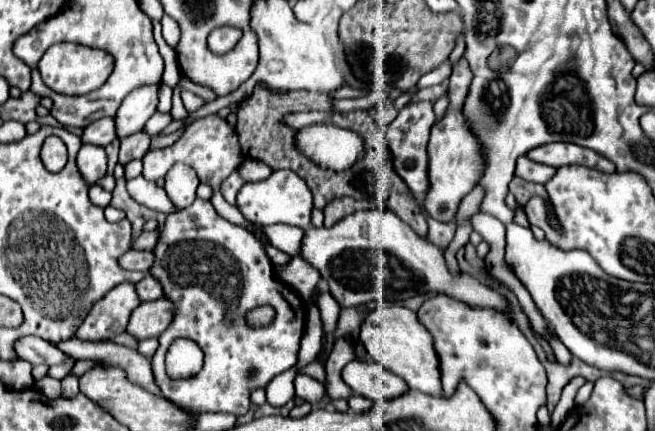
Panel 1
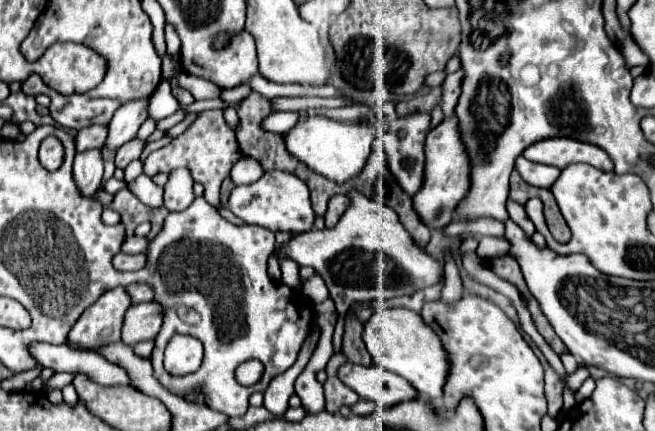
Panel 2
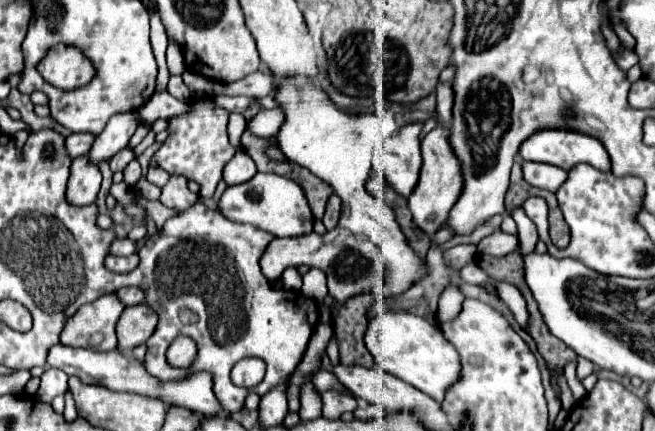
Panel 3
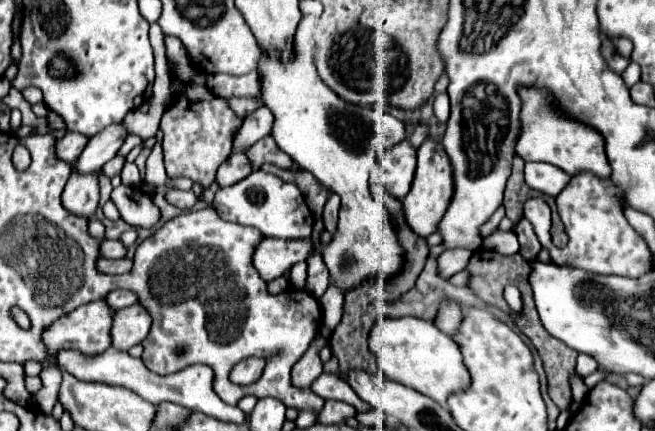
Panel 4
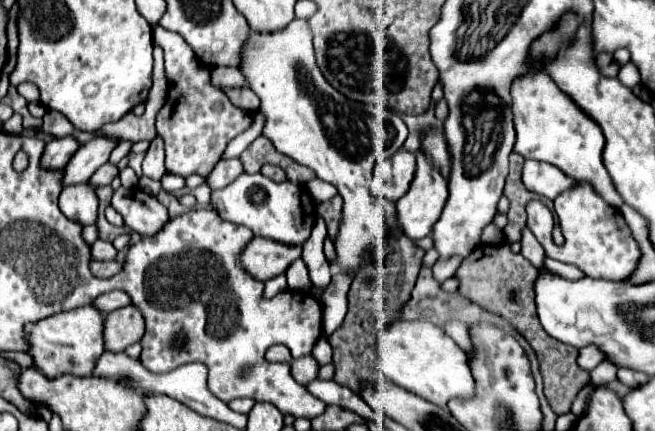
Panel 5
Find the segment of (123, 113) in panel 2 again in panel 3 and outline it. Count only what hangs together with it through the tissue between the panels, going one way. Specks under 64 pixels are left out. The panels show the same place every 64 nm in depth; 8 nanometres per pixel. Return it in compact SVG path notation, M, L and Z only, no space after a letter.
M126 112L126 114L116 114L110 118L110 122L96 136L96 140L88 152L88 160L92 164L100 164L104 160L110 160L116 152L126 148L130 136L138 128L138 120L136 120L138 116L136 114L138 112Z

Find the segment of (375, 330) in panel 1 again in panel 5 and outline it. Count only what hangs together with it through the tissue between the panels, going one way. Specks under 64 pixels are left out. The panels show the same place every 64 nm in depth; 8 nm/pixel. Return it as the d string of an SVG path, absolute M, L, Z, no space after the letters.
M400 320L386 326L378 336L376 354L380 370L394 384L408 388L408 392L414 392L440 408L444 408L452 398L468 400L474 396L474 376L470 372L466 352L460 350L442 328L426 320Z

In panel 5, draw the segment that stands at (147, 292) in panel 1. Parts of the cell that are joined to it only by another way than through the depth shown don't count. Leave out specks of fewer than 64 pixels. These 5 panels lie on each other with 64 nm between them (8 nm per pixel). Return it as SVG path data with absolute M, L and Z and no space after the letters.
M114 290L114 292L108 292L108 294L98 296L98 298L94 300L94 304L92 304L92 306L94 306L94 308L98 308L98 312L108 314L108 312L112 312L112 310L118 310L118 308L126 306L126 304L130 304L128 294L126 294L126 292L122 292L122 290Z

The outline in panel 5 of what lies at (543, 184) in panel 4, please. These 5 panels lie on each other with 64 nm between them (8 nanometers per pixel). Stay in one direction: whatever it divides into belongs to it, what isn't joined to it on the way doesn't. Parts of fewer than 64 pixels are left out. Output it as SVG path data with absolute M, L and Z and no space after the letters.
M528 160L524 164L522 182L526 184L526 188L530 188L530 192L546 196L550 200L554 200L556 196L560 196L562 192L566 192L578 184L574 178L566 176L556 166L548 164L548 162L536 162L536 160Z

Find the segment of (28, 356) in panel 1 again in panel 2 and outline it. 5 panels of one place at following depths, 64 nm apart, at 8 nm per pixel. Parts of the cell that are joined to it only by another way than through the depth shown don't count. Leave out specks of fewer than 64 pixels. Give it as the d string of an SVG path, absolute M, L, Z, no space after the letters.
M32 344L30 352L42 366L48 366L56 372L84 374L102 386L116 386L116 384L132 386L132 378L128 376L128 372L120 364L106 360L98 352L72 348L68 344L60 344L60 346Z

